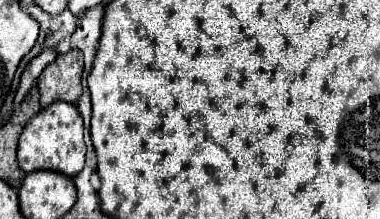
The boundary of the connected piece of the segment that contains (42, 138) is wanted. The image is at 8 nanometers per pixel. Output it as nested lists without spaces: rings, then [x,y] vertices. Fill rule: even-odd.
[[[62,100],[40,110],[26,124],[18,144],[18,164],[24,172],[54,170],[72,178],[76,176],[76,172],[80,172],[80,168],[84,168],[84,156],[86,156],[86,144],[84,144],[82,116],[74,104]]]

